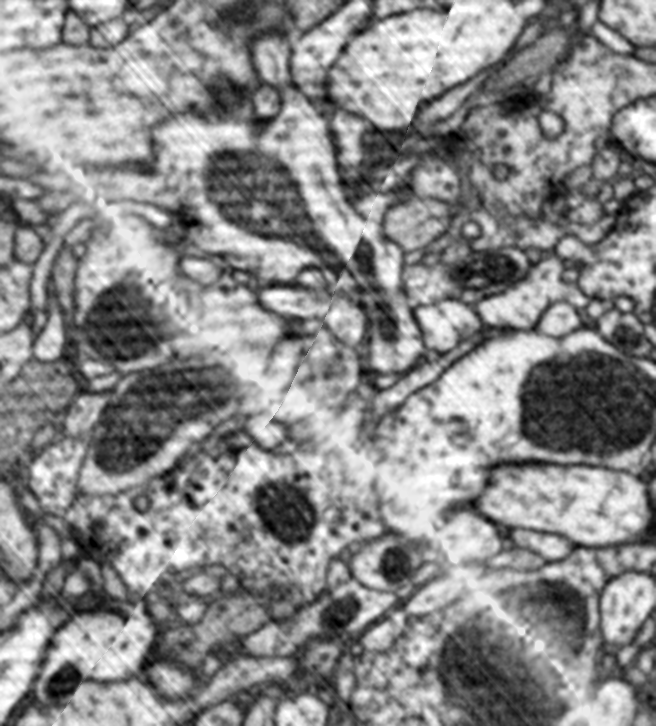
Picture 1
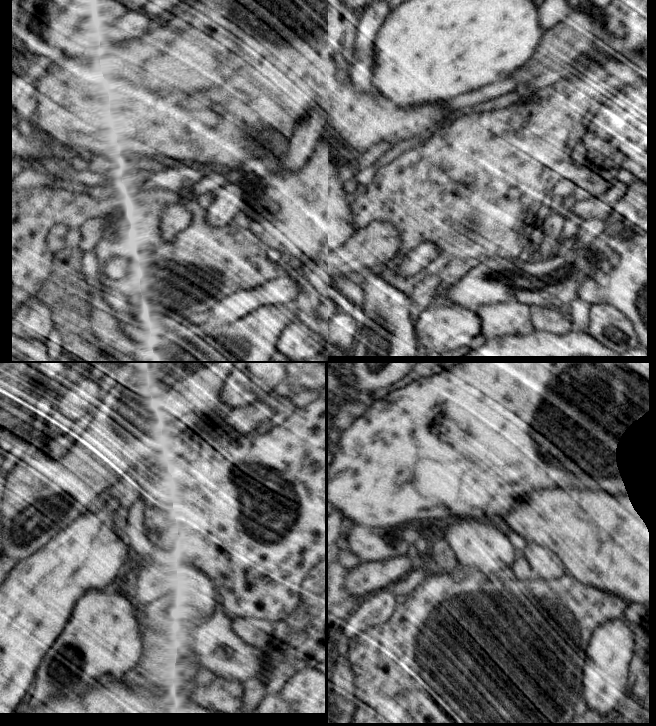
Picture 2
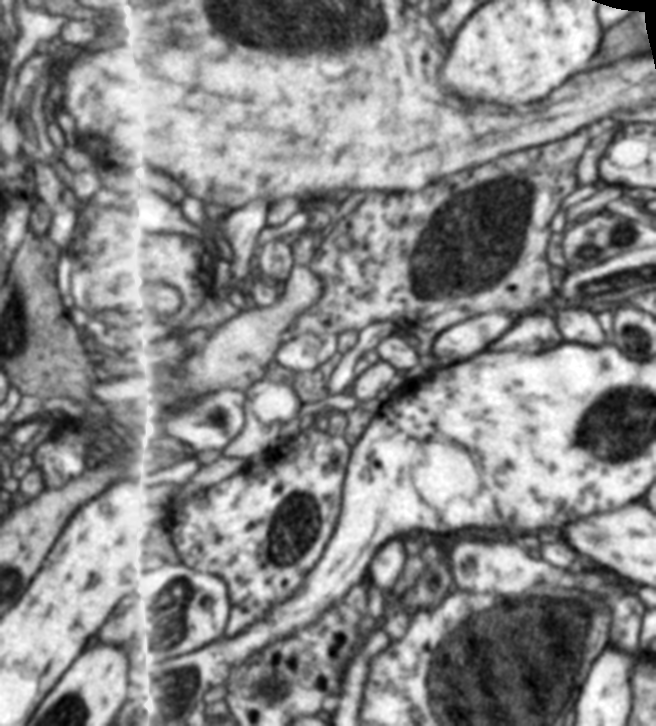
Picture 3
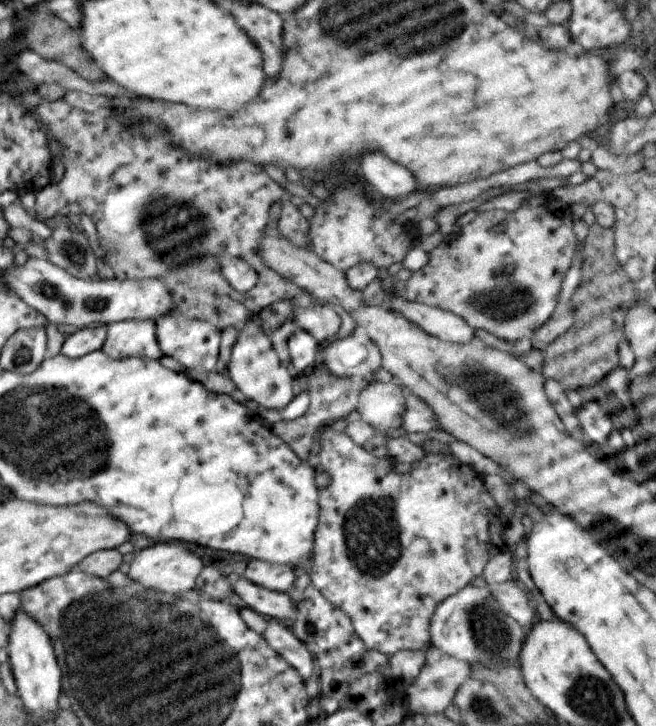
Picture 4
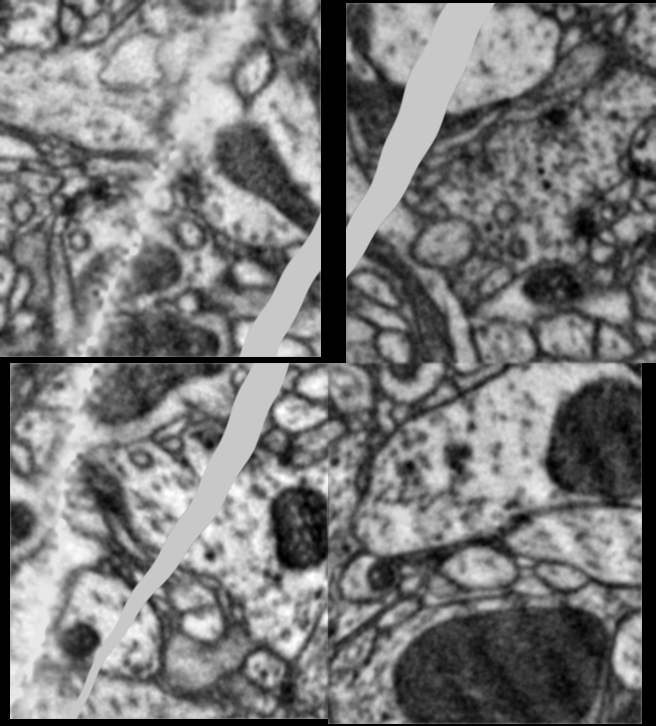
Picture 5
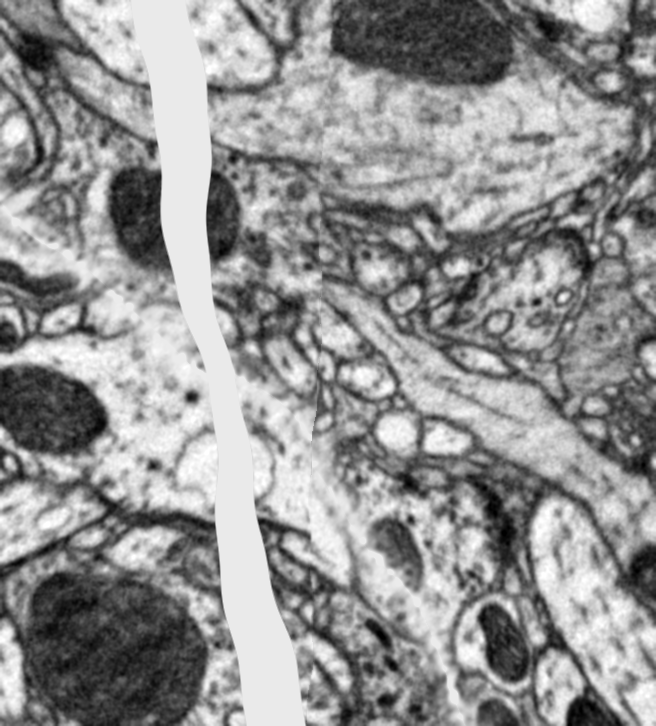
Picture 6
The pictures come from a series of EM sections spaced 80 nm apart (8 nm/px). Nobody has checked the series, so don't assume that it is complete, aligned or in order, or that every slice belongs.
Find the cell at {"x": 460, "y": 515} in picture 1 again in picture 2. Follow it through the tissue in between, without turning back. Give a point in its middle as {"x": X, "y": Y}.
{"x": 479, "y": 546}

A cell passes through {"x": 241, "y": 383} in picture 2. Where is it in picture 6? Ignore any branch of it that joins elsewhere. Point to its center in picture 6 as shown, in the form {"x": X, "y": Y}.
{"x": 436, "y": 439}

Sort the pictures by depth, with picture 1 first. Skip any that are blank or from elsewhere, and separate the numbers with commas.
1, 5, 2, 4, 6, 3

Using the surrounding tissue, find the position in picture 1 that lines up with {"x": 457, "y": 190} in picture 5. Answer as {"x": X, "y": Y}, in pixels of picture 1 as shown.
{"x": 417, "y": 172}

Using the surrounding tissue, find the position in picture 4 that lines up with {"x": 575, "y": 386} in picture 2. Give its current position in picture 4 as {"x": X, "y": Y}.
{"x": 73, "y": 402}

